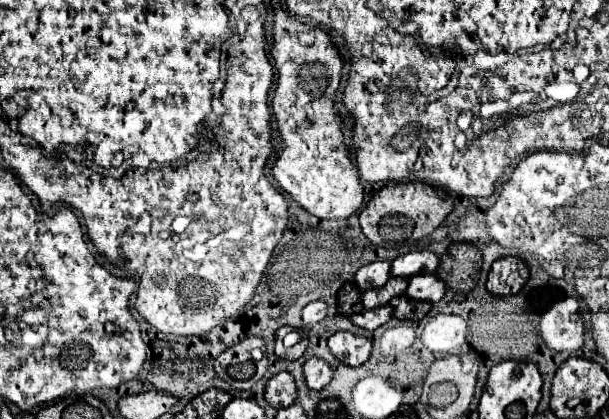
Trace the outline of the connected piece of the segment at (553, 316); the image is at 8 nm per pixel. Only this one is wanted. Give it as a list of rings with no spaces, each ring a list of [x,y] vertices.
[[[577,299],[557,301],[547,309],[539,323],[539,333],[543,343],[553,351],[577,351],[583,347],[583,321],[571,321],[571,315],[577,313]]]

